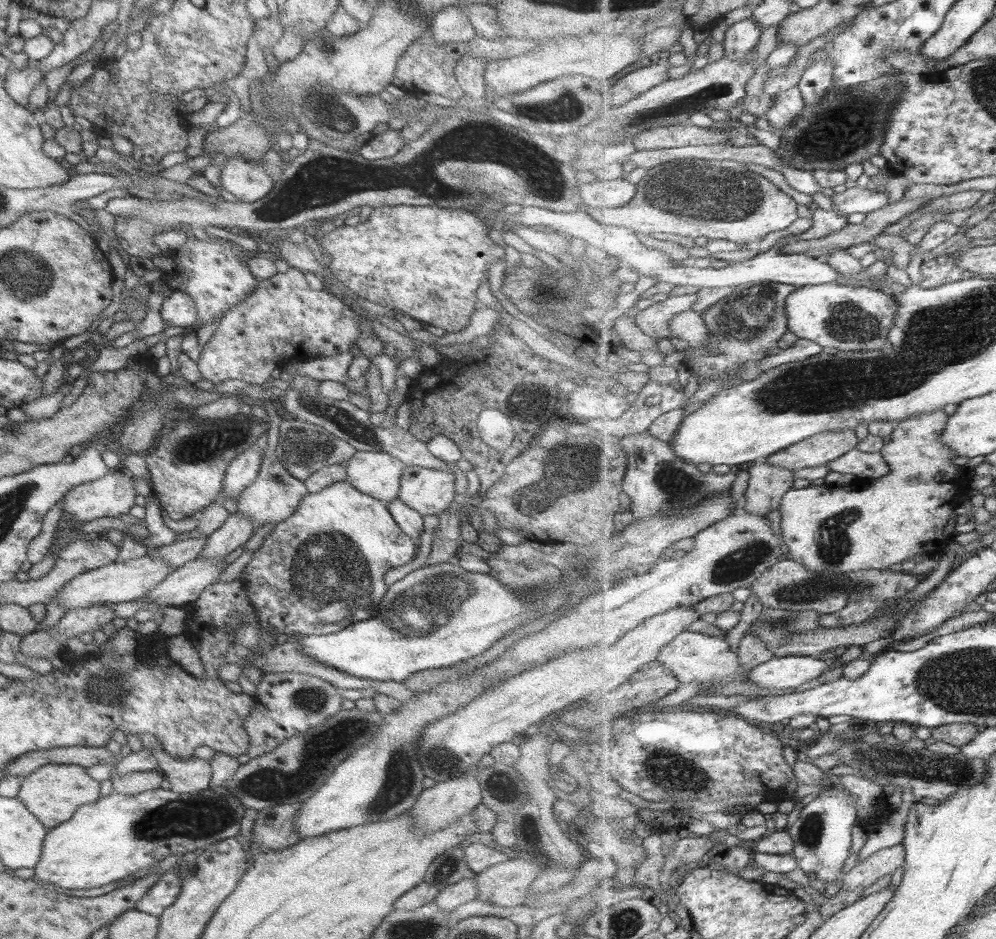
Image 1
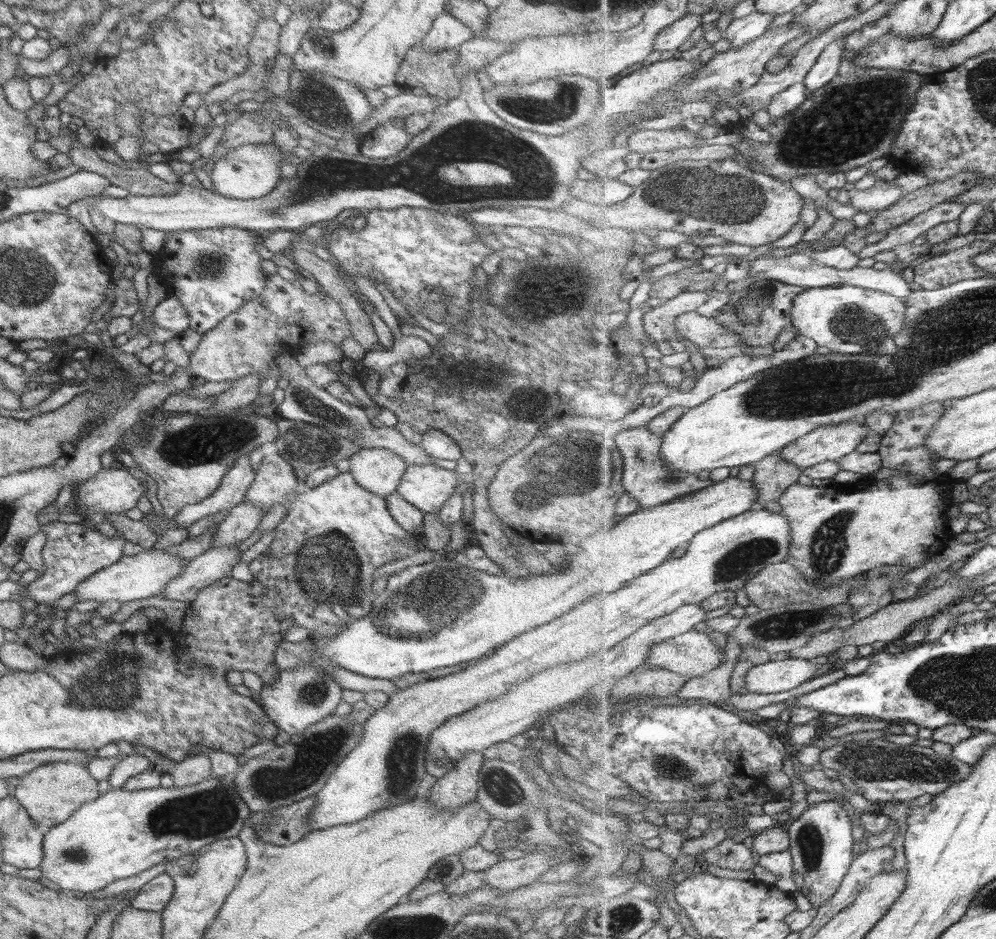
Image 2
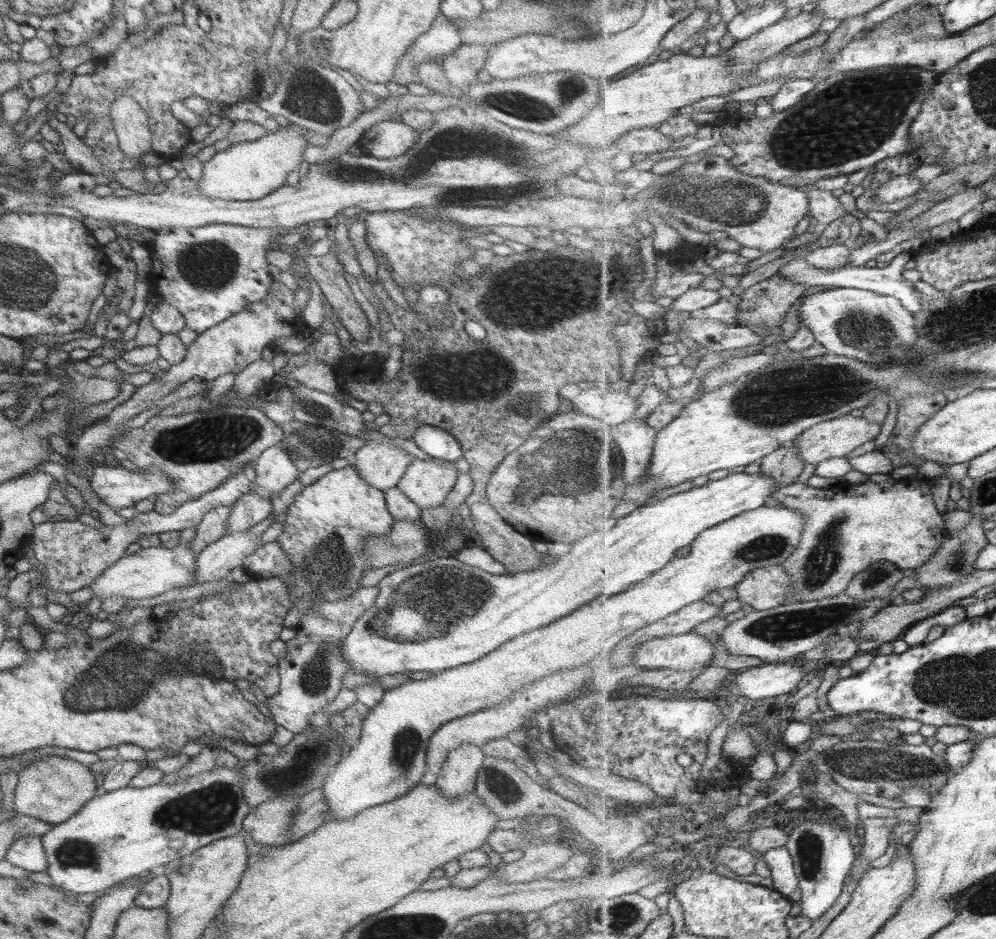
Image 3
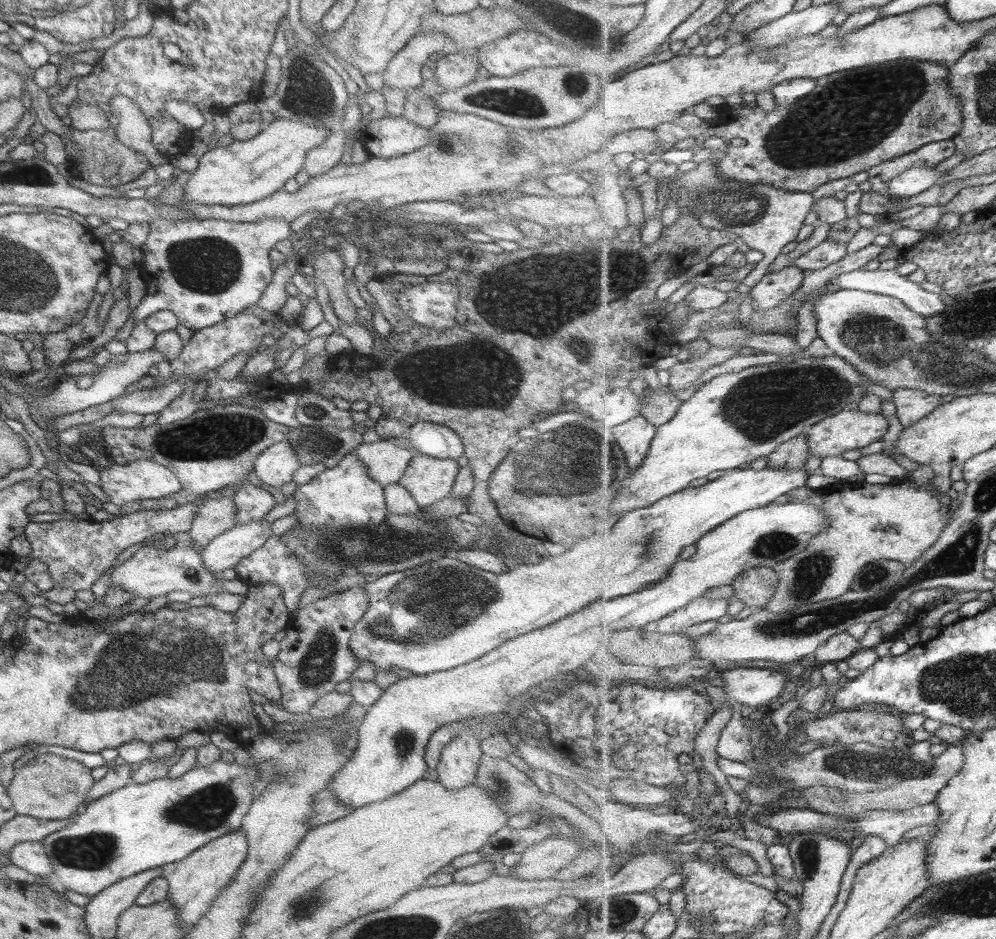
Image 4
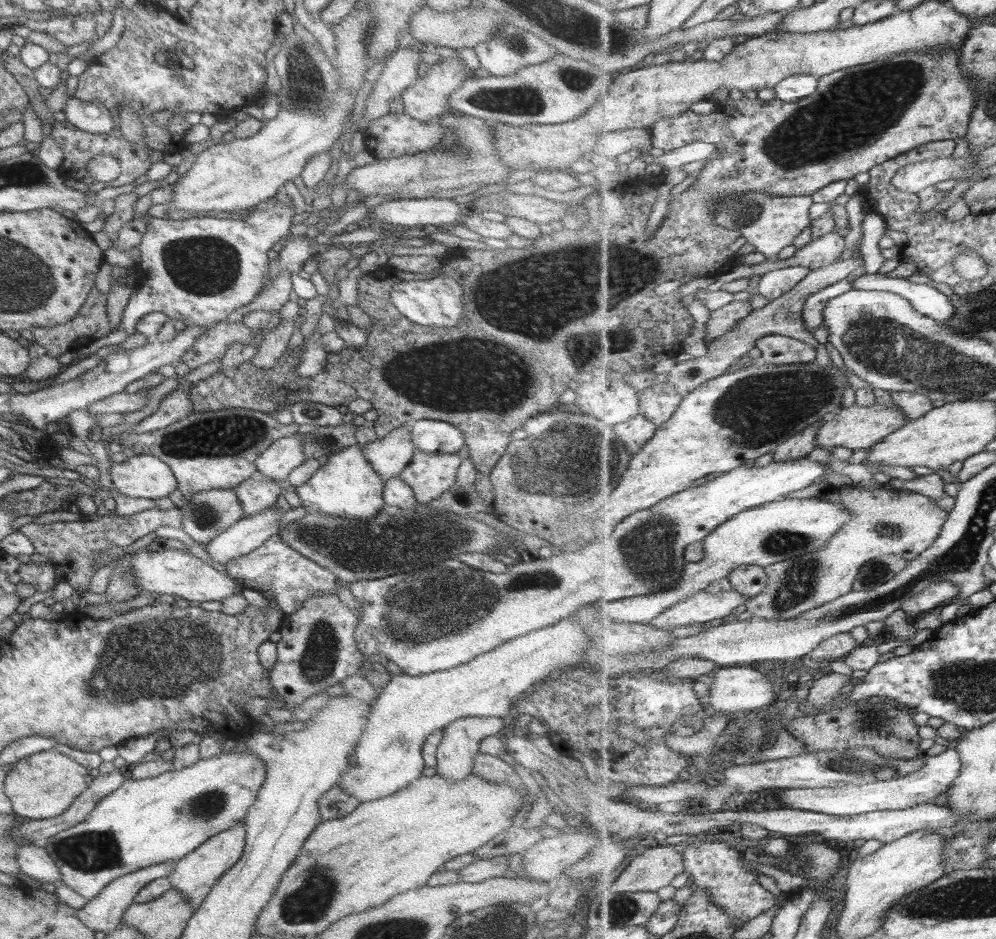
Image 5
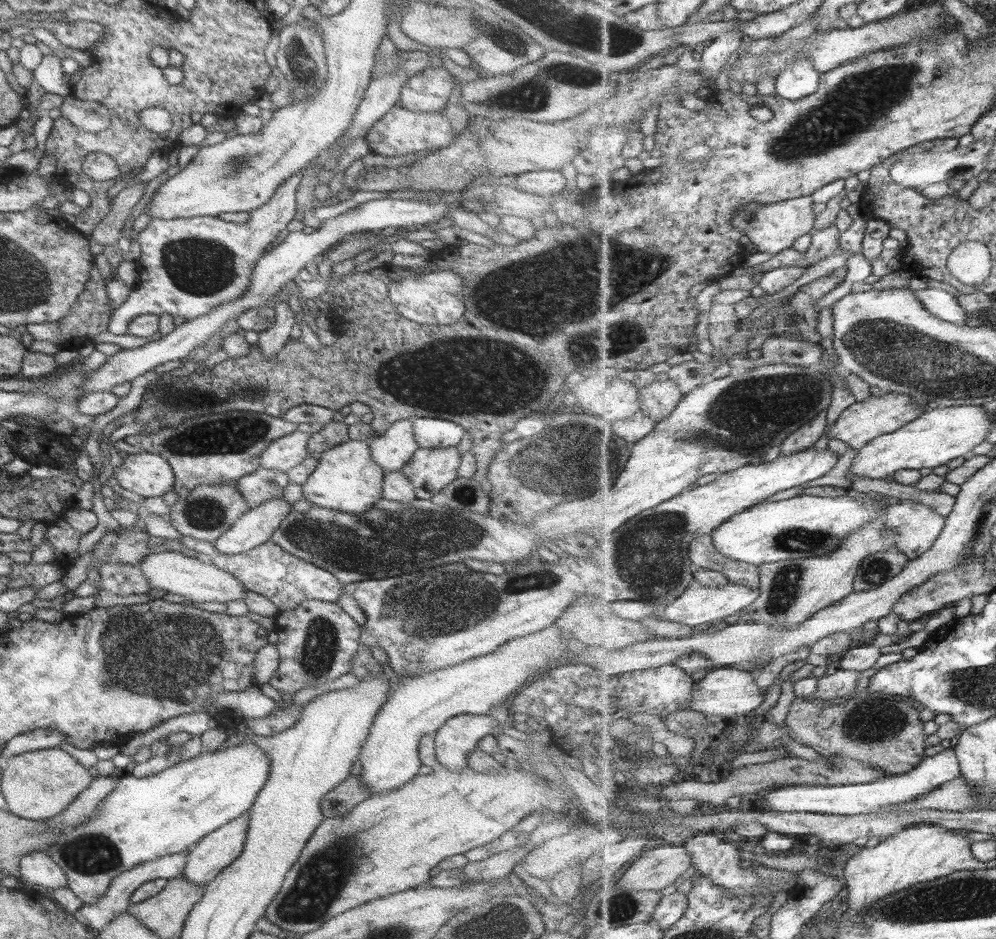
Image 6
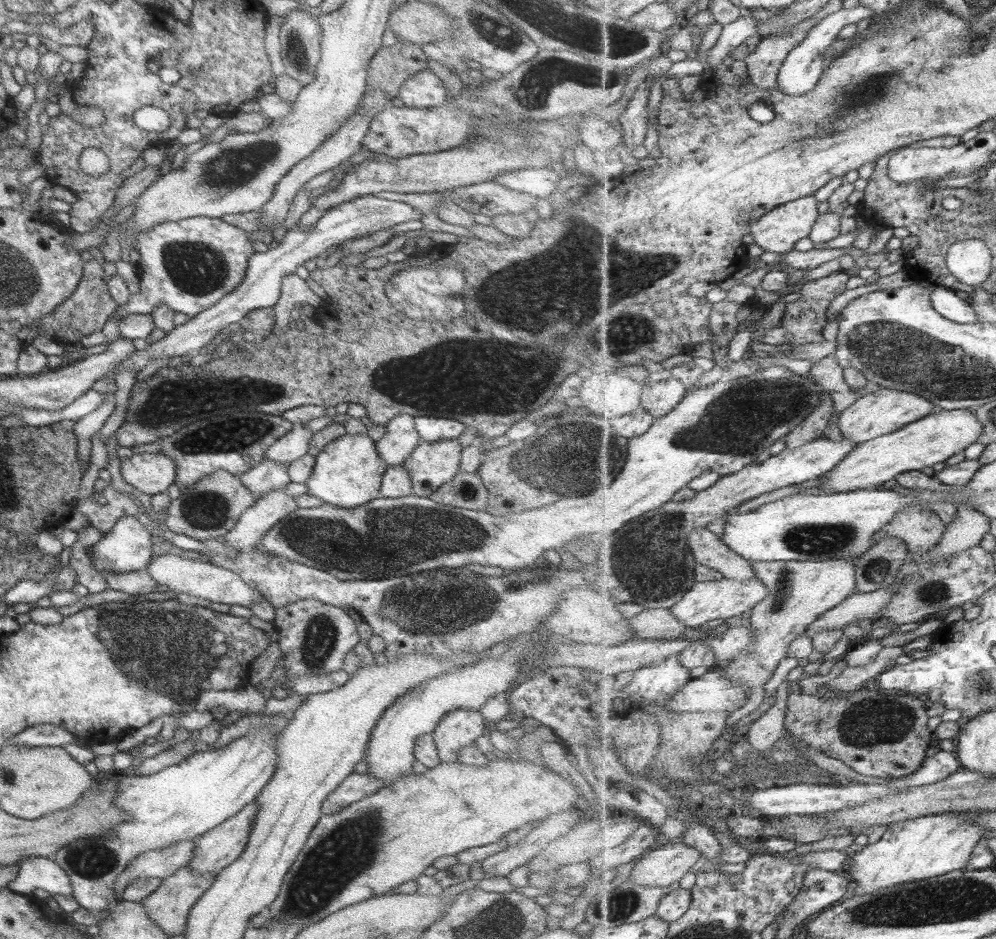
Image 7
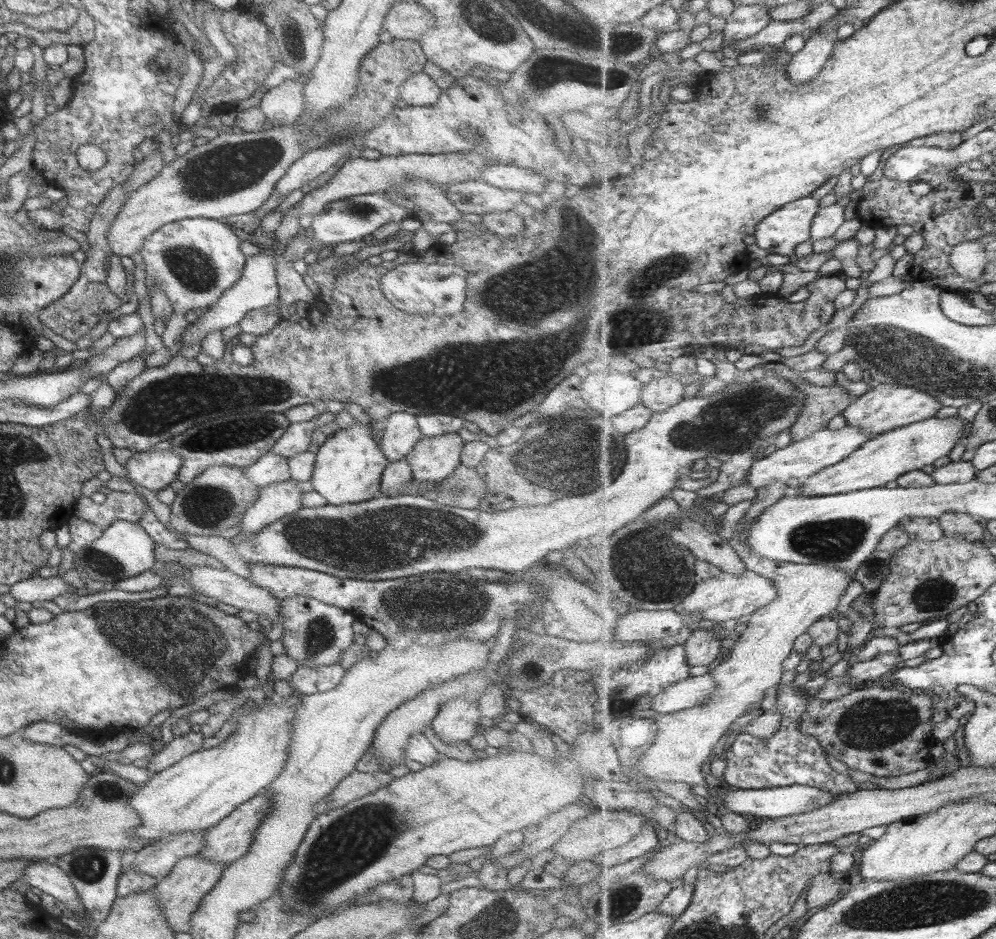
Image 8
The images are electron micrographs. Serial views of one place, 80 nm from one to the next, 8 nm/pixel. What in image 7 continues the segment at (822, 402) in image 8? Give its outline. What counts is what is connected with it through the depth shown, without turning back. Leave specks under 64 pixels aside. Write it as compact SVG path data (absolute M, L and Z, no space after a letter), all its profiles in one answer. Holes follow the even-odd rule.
M827 391L822 394L822 402L816 409L805 419L797 429L786 437L787 449L795 450L809 442L813 442L825 432L828 426L829 418L836 412L836 403L832 400L832 395Z

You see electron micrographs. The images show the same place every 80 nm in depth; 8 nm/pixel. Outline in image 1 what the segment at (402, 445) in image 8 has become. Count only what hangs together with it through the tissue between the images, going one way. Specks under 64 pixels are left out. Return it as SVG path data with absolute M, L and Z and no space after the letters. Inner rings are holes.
M355 451L346 463L346 480L357 492L385 505L396 499L404 469L400 460L384 452Z

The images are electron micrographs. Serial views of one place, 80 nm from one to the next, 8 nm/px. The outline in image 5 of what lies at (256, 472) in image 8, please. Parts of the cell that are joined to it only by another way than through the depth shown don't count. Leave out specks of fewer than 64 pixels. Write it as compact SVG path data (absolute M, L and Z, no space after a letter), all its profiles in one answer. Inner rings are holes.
M258 473L240 482L233 492L239 501L242 516L253 516L270 506L276 506L279 490L284 484L273 482Z

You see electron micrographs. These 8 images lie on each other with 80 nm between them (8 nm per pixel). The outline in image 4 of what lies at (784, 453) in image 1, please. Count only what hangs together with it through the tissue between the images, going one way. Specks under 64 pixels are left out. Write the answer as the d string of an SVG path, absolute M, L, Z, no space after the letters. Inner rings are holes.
M859 408L857 411L842 410L839 414L825 418L825 420L807 430L809 452L822 459L828 456L841 456L847 450L865 448L873 442L882 441L883 436L887 434L887 430L889 430L889 422L880 412L867 414Z

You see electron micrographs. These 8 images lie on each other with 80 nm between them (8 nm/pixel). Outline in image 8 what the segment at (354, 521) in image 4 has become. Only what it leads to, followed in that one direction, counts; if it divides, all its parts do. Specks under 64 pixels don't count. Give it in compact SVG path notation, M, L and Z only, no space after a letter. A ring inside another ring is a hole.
M362 415L354 425L336 431L317 448L309 482L313 492L323 496L327 504L352 505L380 496L380 476L388 462L371 437L370 421Z

